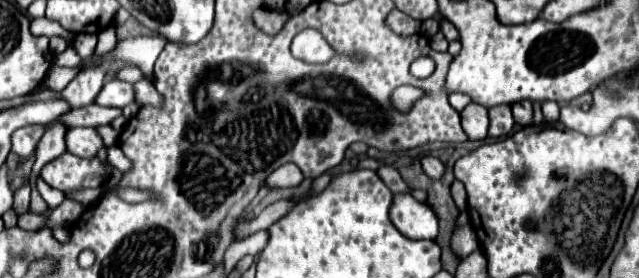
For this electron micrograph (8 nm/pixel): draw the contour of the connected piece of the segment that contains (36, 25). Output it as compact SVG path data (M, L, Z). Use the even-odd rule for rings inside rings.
M32 19L30 23L30 31L34 35L46 35L46 37L61 36L66 37L68 40L73 40L75 34L66 31L59 23L49 19Z

